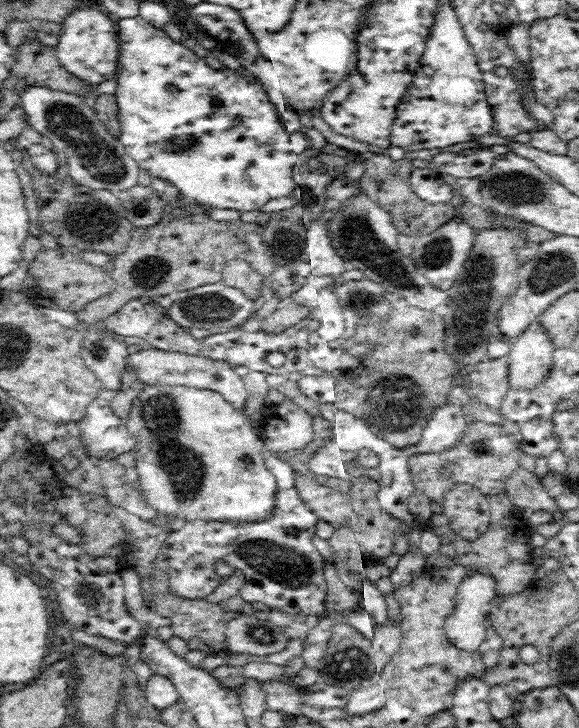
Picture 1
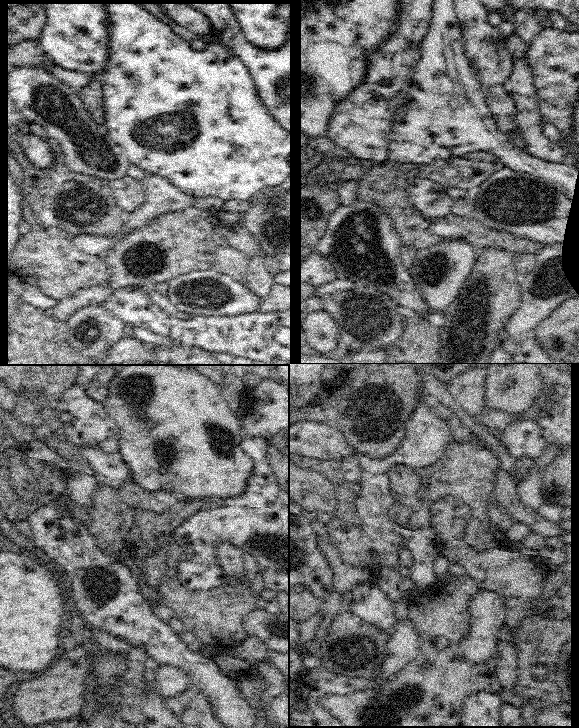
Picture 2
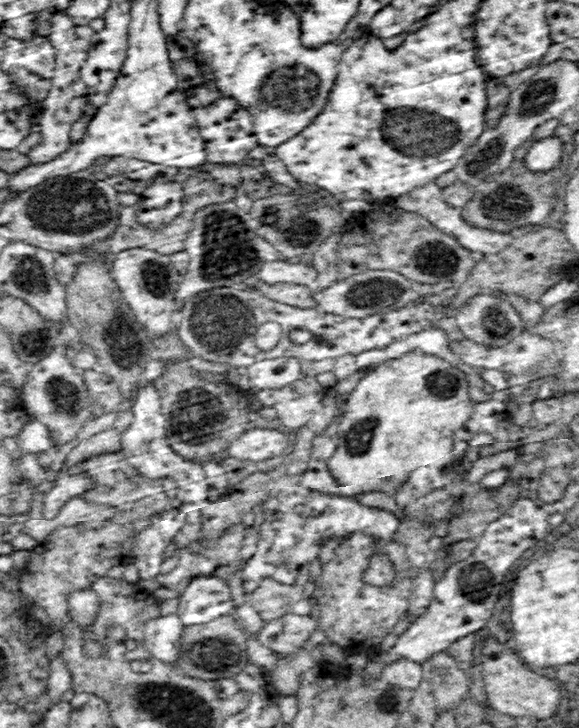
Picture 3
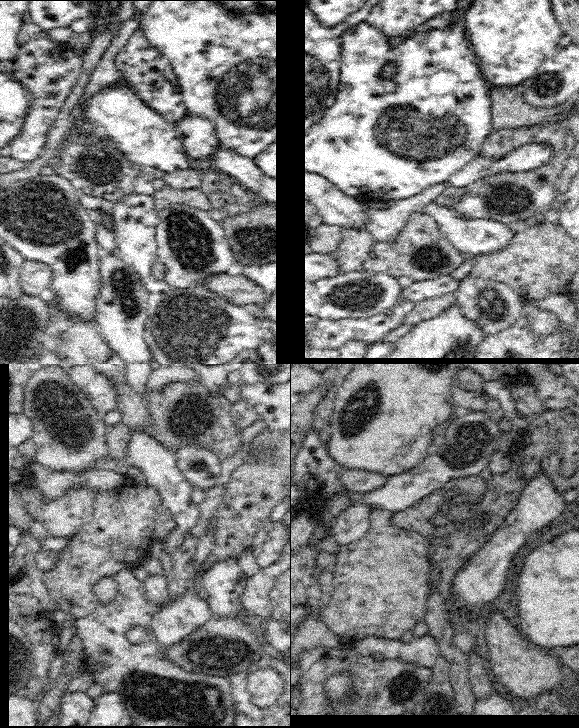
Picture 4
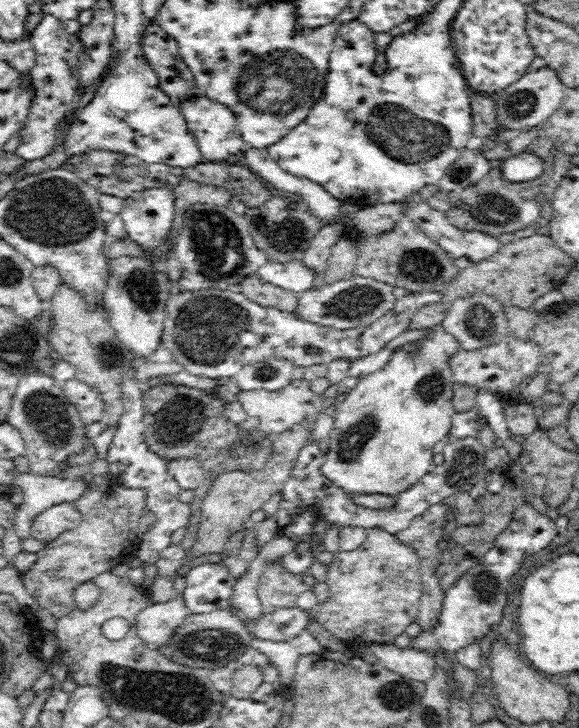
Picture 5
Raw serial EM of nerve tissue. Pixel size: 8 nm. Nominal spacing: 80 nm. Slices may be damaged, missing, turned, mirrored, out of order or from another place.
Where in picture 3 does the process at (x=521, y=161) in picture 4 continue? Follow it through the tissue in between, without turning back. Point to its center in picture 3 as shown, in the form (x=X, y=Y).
(x=545, y=153)

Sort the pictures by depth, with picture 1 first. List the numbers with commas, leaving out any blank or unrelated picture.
1, 2, 3, 5, 4

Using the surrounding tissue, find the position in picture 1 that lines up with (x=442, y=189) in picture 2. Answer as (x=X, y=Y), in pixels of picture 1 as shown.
(x=443, y=179)

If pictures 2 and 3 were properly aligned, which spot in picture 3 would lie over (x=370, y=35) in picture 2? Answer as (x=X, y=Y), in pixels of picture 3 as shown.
(x=218, y=38)

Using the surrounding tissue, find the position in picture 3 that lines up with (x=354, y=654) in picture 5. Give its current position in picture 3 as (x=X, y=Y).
(x=347, y=666)

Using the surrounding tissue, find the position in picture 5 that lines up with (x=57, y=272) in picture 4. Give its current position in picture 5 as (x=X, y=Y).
(x=68, y=278)

